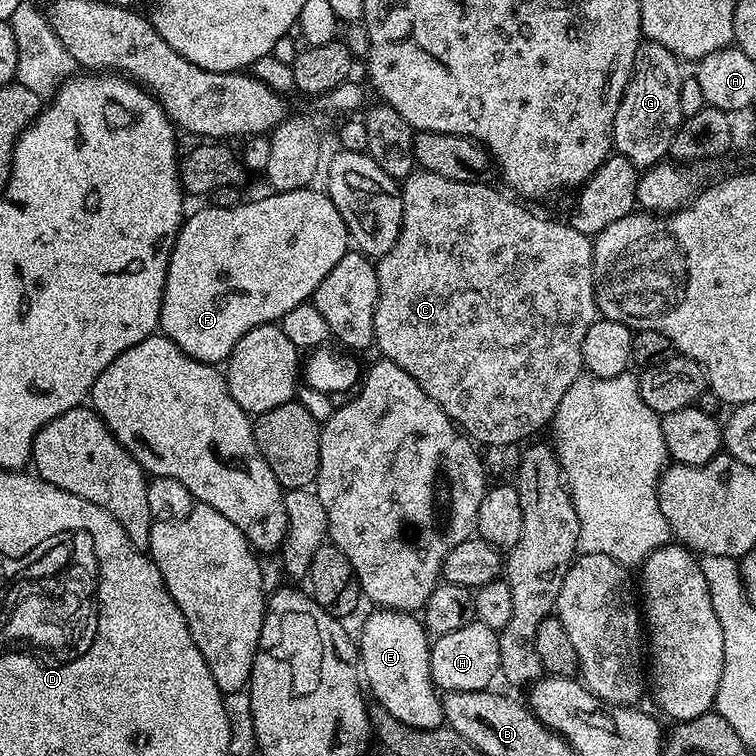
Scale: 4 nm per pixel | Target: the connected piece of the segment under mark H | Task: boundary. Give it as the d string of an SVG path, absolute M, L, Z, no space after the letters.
M472 623L462 626L462 630L453 630L450 634L435 637L430 644L430 674L437 689L446 692L482 692L489 687L492 679L497 679L500 670L500 637L497 632L490 630L490 626Z

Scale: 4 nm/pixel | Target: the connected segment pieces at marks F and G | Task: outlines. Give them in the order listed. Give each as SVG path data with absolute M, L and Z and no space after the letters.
M309 186L289 192L273 191L268 194L272 196L264 196L261 200L252 200L249 204L241 202L233 208L207 206L208 208L198 209L193 216L191 213L180 225L180 233L176 235L174 250L168 259L168 273L164 283L164 301L160 307L159 331L170 337L183 352L190 354L190 358L201 360L203 364L216 366L227 361L228 355L234 350L234 346L238 346L238 342L250 329L263 324L275 324L283 320L287 312L294 310L294 306L311 301L313 294L316 293L322 282L322 278L326 278L326 274L330 274L330 270L334 270L334 266L338 266L338 258L342 258L350 251L348 227L346 222L342 222L342 214L338 214L338 206L334 206L334 202L328 197L327 191L315 192L314 189L315 187Z
M644 42L636 52L632 76L618 106L618 114L614 114L612 147L637 170L653 168L671 153L674 138L684 122L678 94L686 76L680 73L680 67L681 61L673 52L666 50L666 46Z

